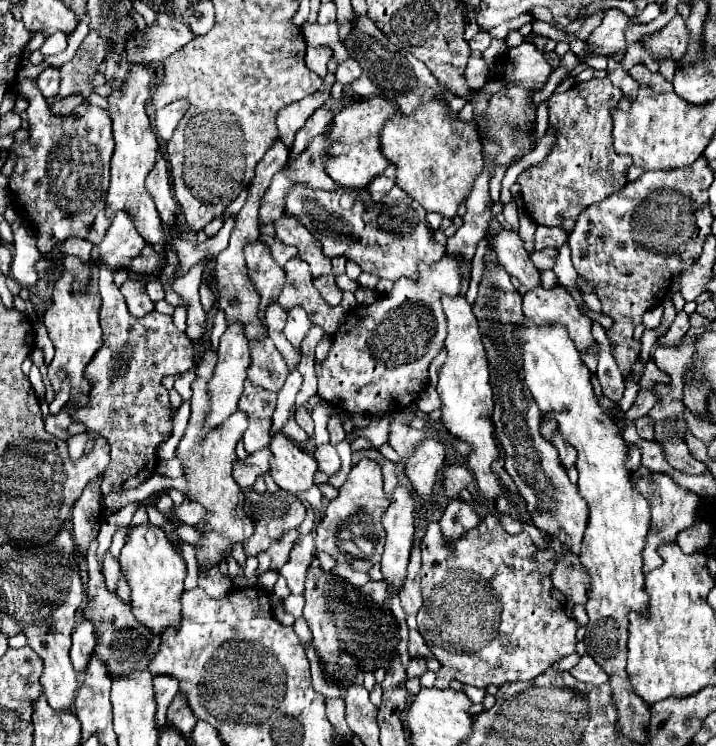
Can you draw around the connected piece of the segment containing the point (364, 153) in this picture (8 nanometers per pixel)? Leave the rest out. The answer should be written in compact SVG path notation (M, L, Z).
M382 96L368 98L368 100L356 100L350 106L346 106L340 114L334 116L334 122L328 130L328 160L326 160L326 172L328 176L342 188L364 188L368 186L376 176L380 176L390 160L382 154L380 148L380 132L392 116L398 114L398 106L392 100L386 100Z

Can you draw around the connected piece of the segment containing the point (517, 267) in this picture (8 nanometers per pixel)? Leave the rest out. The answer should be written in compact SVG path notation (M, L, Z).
M502 228L500 232L494 232L490 236L490 244L498 252L498 260L508 274L516 276L528 290L540 284L540 272L534 268L516 230Z

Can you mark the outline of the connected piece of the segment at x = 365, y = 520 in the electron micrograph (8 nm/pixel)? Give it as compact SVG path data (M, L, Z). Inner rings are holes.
M362 458L350 470L338 498L328 502L326 514L316 528L316 550L328 552L338 562L350 562L360 572L368 572L374 564L380 562L382 556L382 544L386 540L386 532L382 528L382 514L386 512L388 504L390 502L384 494L382 466L376 460Z

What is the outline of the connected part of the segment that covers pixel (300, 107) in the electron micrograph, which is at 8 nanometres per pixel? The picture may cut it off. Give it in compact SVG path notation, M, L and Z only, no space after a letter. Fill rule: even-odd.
M328 72L324 76L324 82L322 82L322 90L318 90L316 94L310 94L294 104L288 104L284 106L282 110L278 110L278 116L276 116L276 124L278 124L278 130L280 130L280 136L282 140L286 140L286 146L292 146L292 140L294 140L294 134L306 124L306 120L326 104L326 100L330 98L330 88L334 86L336 82L336 74Z

